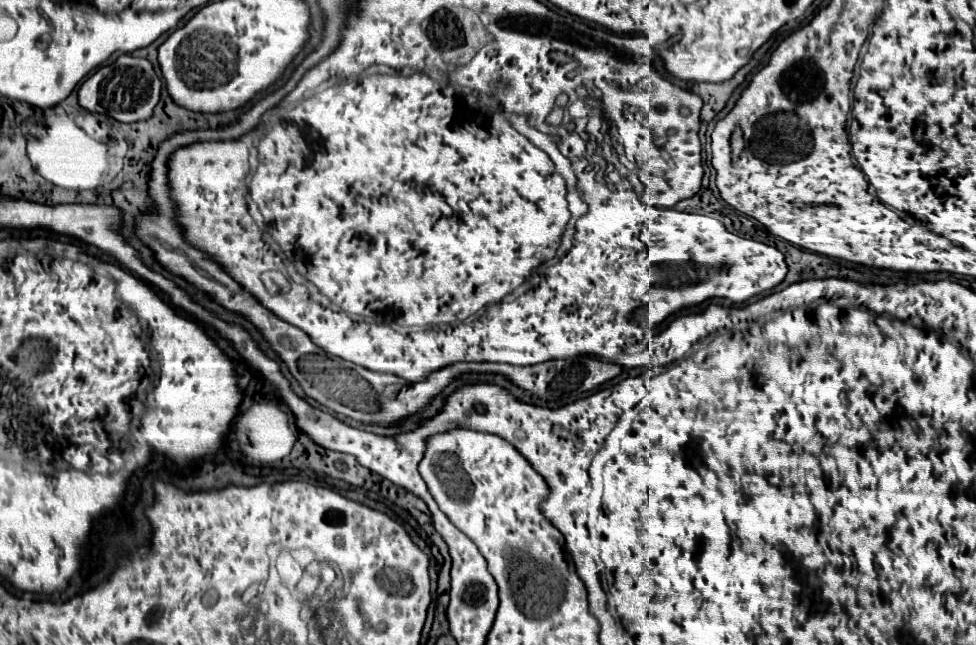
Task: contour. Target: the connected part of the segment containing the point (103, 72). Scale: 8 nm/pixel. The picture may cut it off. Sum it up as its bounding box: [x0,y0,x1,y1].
[78,55,162,123]

